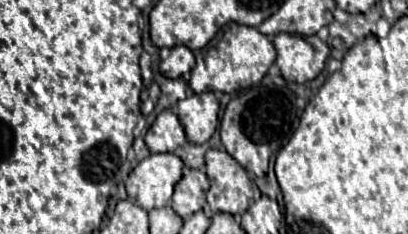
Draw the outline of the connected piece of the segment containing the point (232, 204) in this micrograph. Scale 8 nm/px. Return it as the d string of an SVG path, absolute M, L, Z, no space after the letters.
M208 149L206 171L212 183L206 193L212 211L226 211L236 215L250 207L252 181L246 169L234 157L220 149Z

